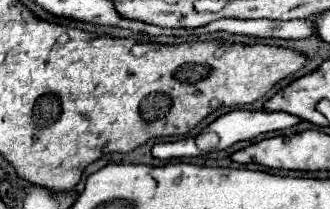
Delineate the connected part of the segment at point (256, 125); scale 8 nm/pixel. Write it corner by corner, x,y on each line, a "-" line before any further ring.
232,110
216,118
206,132
216,132
220,136
218,150
224,150
240,140
252,140
260,134
286,130
298,126
302,120
290,116
288,112
266,112
266,110

